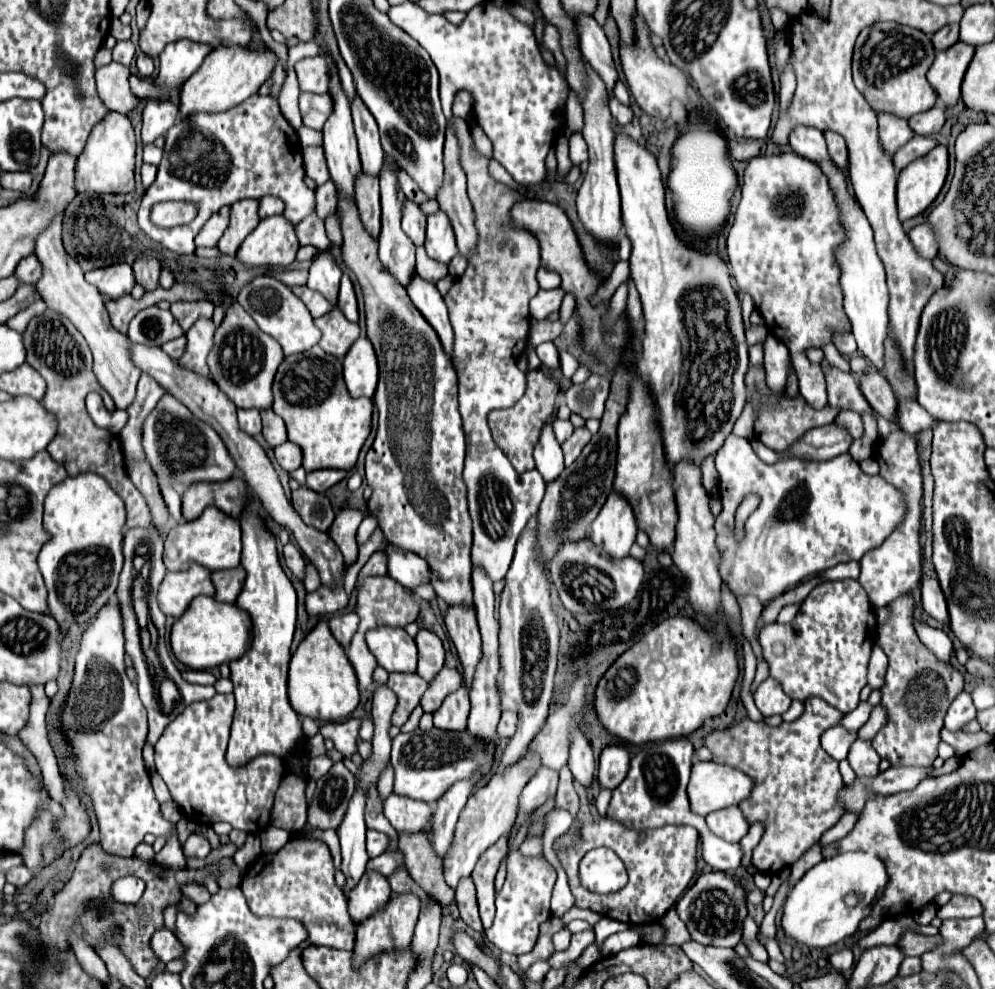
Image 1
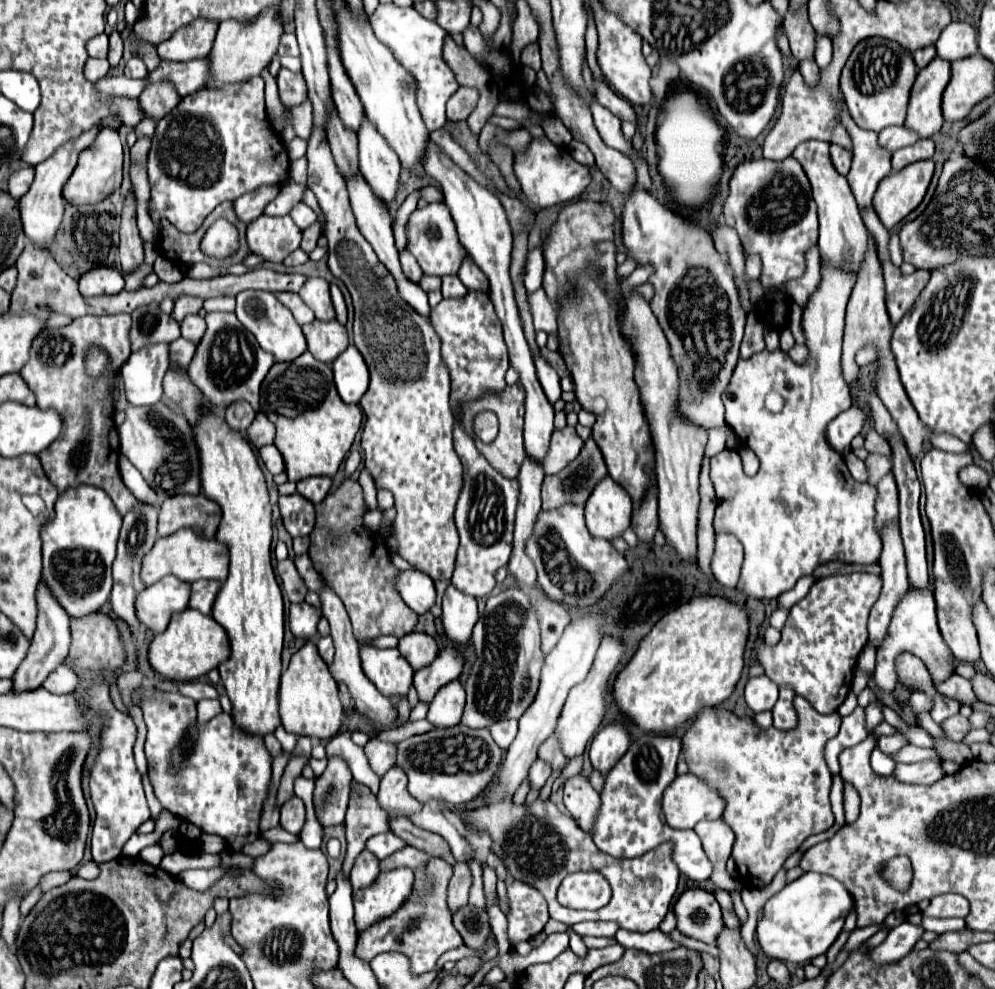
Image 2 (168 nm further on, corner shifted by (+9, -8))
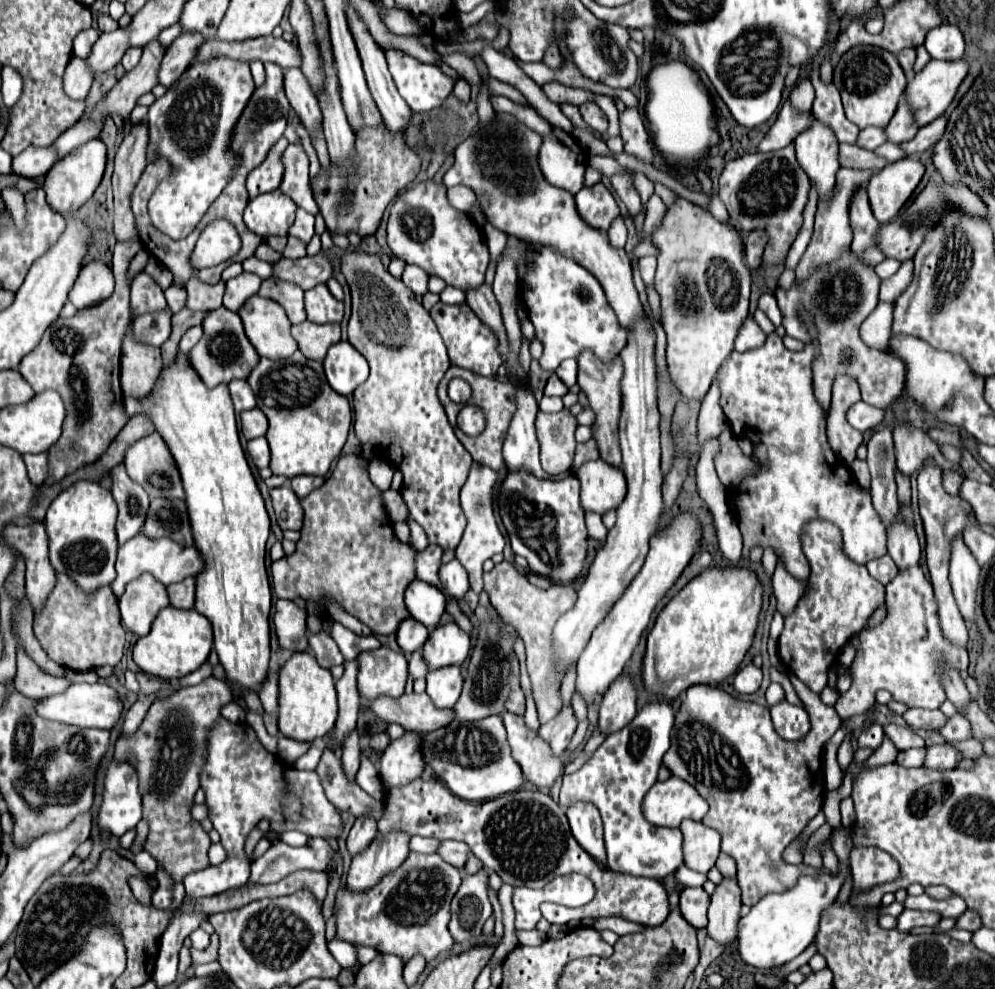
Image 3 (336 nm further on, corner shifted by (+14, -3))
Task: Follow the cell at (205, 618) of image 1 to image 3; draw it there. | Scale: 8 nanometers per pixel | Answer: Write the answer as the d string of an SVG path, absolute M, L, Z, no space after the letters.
M166 607L158 613L152 623L152 631L146 637L140 637L132 649L134 663L148 675L160 679L174 679L186 677L188 673L196 671L206 659L212 649L212 625L210 621L200 615L196 609L174 609Z

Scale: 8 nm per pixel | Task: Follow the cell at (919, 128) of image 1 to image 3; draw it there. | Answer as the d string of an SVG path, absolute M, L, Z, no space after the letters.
M866 127L858 133L858 139L856 139L856 145L860 145L862 149L876 149L882 143L886 143L886 135L884 135L884 129L880 127Z

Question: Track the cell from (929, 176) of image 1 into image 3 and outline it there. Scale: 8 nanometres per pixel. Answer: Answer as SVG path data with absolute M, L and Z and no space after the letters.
M906 157L886 165L870 177L866 187L870 207L880 223L888 223L898 215L924 175L924 165L916 157Z

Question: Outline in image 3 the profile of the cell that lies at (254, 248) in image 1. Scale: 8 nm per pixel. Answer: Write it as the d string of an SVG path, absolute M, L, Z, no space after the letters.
M276 189L248 201L244 209L244 223L262 239L270 235L286 235L294 223L296 209L296 203L282 195L280 189Z

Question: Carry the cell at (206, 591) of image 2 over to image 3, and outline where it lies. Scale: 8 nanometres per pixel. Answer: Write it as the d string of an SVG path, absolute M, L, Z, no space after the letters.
M188 577L180 583L172 583L166 587L170 605L176 609L192 609L194 607L194 577Z

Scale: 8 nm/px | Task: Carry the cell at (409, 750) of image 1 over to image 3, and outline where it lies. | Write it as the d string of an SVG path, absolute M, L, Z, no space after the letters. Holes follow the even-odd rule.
M490 715L480 721L452 721L448 727L424 735L422 753L434 775L442 779L454 795L466 801L496 799L498 795L518 791L524 783L522 769L506 743L506 729L500 715ZM468 735L472 735L474 741Z

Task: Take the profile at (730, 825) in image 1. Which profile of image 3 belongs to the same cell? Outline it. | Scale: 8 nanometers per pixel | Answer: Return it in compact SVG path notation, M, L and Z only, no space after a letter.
M684 819L680 831L684 837L684 865L698 873L708 873L720 853L720 833L692 819Z

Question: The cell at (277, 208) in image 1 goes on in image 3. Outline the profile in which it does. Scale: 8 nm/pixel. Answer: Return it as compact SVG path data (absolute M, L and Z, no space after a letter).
M290 143L288 149L282 155L282 161L284 161L286 171L284 171L280 191L286 193L298 207L316 215L318 205L316 205L316 201L312 197L312 191L310 191L308 155L306 155L302 143Z

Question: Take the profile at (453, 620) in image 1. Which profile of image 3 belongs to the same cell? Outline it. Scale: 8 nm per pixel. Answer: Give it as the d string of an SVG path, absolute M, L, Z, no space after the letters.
M452 559L450 563L440 567L440 579L442 579L446 591L454 599L462 599L464 593L470 589L468 587L468 575L466 575L464 567L458 563L458 559Z

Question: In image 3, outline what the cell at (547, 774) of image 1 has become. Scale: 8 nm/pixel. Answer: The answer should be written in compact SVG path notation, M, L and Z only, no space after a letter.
M562 707L562 709L558 711L558 715L556 715L554 719L550 719L548 723L540 725L538 731L540 731L542 739L550 743L552 753L554 753L554 755L562 755L564 749L568 747L572 735L574 735L576 727L578 727L578 721L576 721L576 717L574 717L572 707Z

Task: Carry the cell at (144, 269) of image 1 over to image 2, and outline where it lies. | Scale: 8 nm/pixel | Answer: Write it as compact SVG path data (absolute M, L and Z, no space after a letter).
M127 194L125 198L119 254L121 254L123 274L129 274L143 264L143 242L141 242L137 222L135 222L135 196L133 194Z

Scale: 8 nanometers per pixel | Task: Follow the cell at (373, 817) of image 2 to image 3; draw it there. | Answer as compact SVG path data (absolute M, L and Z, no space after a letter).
M356 729L350 731L350 735L346 735L346 743L342 743L342 763L348 779L354 781L360 765L360 735Z

